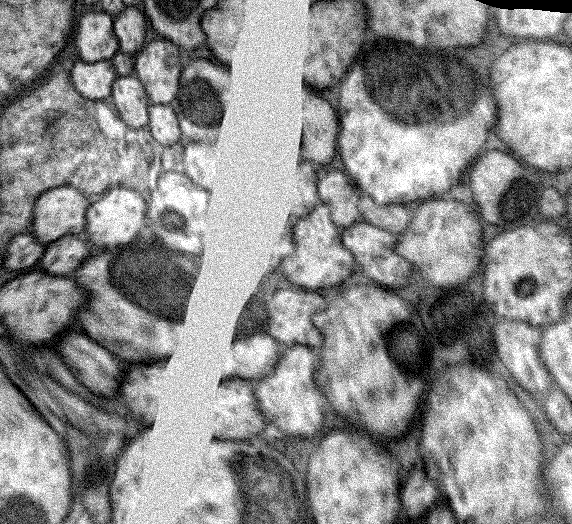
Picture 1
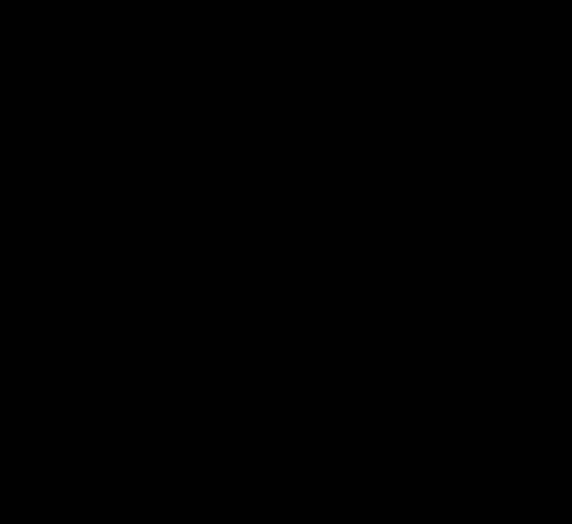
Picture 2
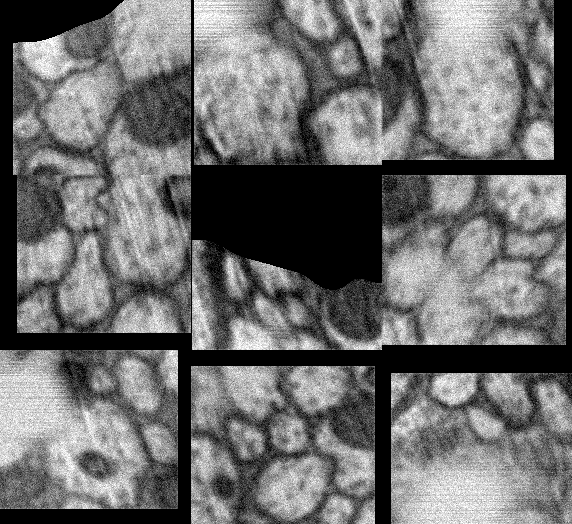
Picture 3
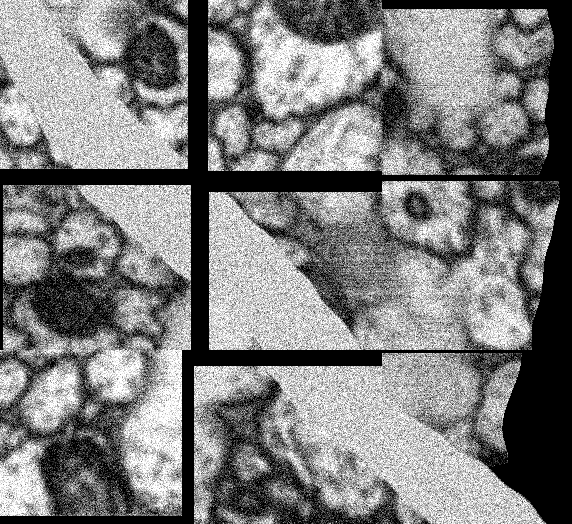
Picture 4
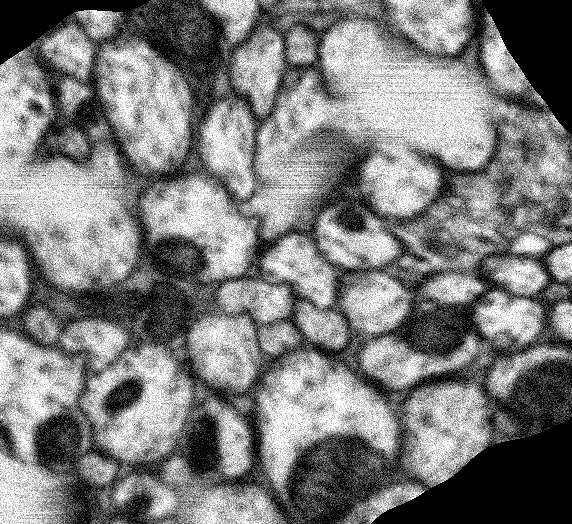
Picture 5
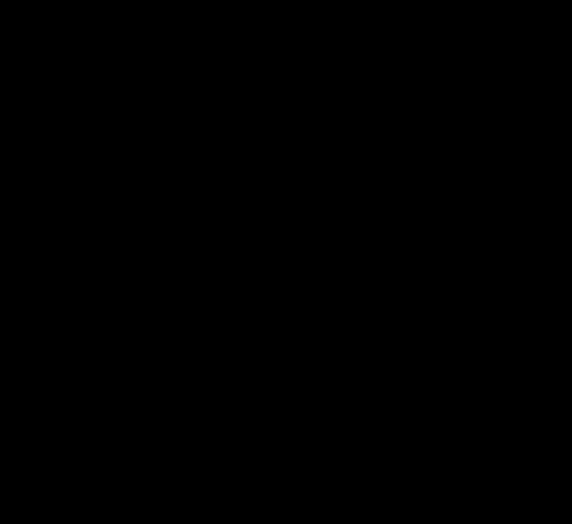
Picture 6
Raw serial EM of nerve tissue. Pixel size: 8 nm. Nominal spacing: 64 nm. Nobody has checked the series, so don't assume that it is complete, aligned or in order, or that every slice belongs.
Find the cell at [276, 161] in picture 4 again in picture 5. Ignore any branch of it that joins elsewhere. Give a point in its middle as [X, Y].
[263, 302]

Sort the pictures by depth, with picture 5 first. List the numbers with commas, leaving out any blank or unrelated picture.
5, 3, 1, 4

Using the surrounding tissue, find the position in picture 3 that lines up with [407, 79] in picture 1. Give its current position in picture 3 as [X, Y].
[162, 107]

